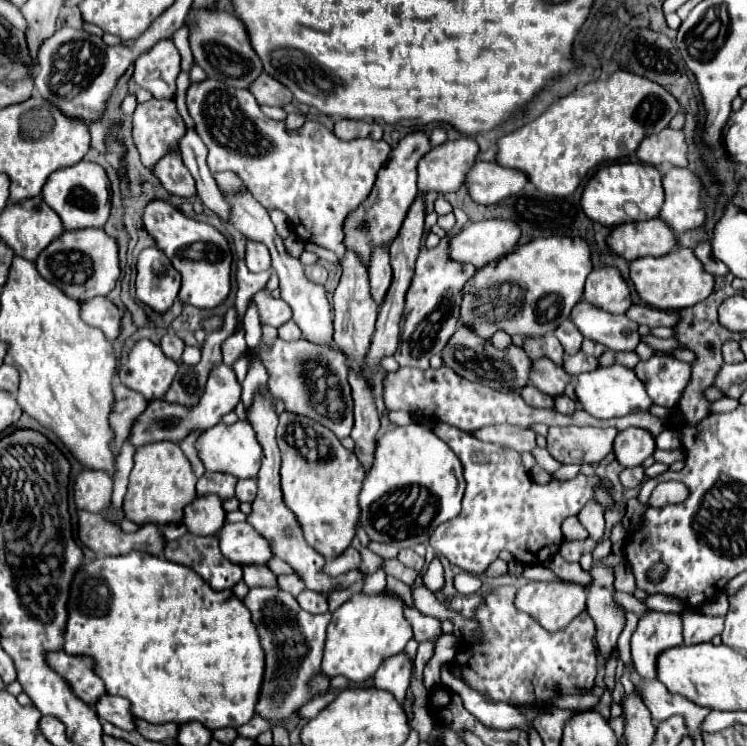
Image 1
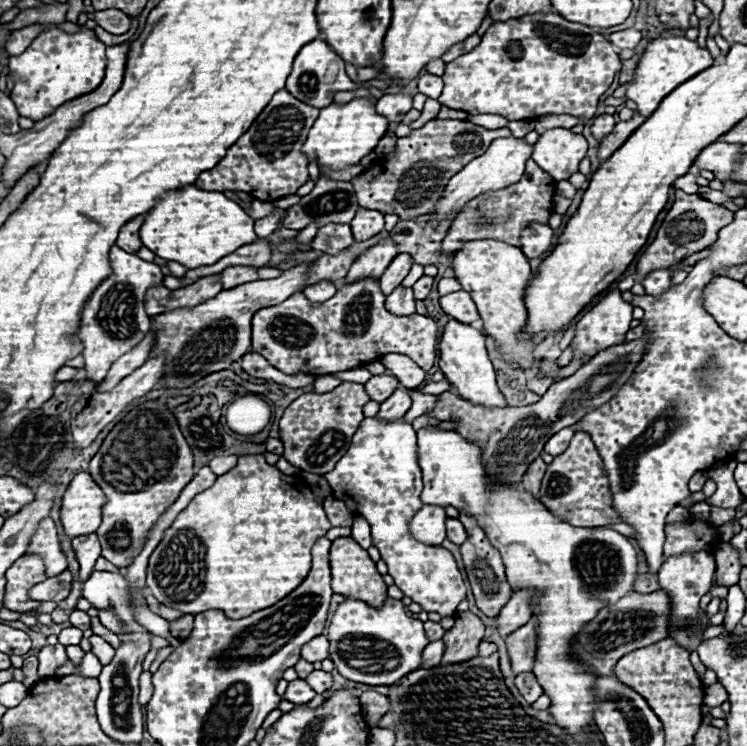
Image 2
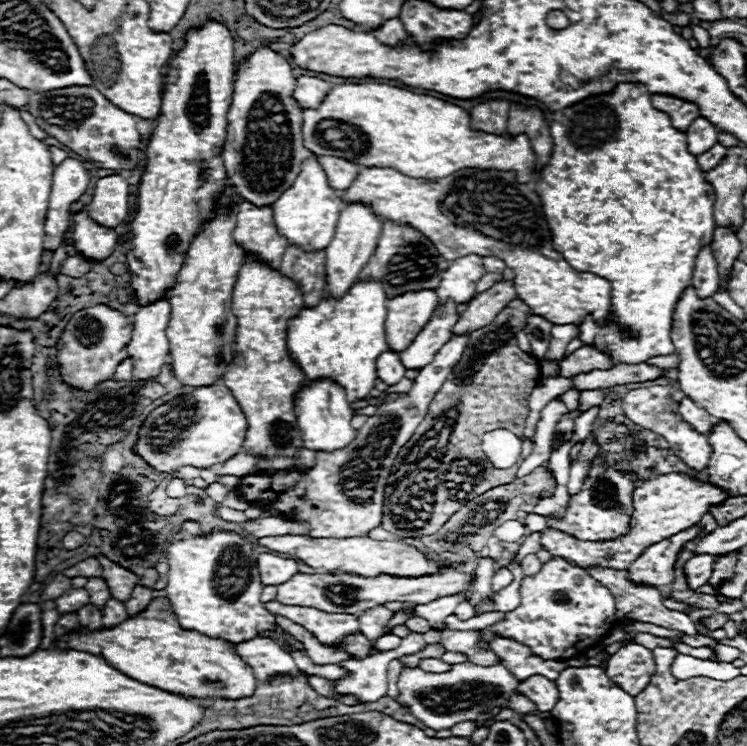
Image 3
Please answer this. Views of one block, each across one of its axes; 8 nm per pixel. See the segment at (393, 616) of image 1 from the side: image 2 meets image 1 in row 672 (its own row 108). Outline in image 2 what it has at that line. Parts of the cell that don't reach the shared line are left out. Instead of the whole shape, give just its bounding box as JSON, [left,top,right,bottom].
[302,98,388,172]

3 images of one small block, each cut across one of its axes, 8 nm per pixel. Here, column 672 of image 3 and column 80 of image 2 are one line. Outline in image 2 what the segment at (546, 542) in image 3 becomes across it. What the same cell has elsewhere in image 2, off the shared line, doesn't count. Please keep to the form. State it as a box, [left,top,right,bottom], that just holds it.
[60,472,104,538]

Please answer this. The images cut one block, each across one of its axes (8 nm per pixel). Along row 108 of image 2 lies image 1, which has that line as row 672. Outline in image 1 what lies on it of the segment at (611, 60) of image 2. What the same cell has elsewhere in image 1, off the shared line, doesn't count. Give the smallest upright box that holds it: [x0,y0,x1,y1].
[452,586,598,706]

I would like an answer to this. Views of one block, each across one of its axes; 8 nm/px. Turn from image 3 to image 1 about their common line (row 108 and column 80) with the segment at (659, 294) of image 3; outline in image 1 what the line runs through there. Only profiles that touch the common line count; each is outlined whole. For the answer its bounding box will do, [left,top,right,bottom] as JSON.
[64,550,264,730]

